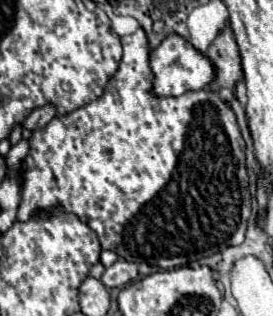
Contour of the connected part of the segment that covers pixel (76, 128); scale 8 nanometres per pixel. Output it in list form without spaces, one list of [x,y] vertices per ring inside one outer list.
[[[139,28],[131,36],[121,38],[123,44],[123,58],[119,62],[119,70],[115,76],[105,86],[103,96],[97,100],[65,114],[65,116],[55,116],[47,126],[41,130],[35,130],[29,138],[29,154],[21,162],[23,170],[23,200],[19,204],[19,220],[29,220],[33,216],[33,210],[43,210],[43,208],[53,208],[61,204],[67,212],[73,212],[79,216],[81,222],[85,222],[101,242],[103,250],[113,250],[127,262],[147,262],[149,266],[159,266],[163,270],[169,268],[179,268],[187,266],[191,262],[197,262],[201,258],[207,258],[211,254],[221,252],[225,246],[235,246],[245,240],[245,230],[247,230],[247,218],[251,214],[251,194],[247,190],[247,168],[245,168],[245,150],[243,150],[243,138],[239,132],[239,126],[235,122],[235,114],[231,112],[229,104],[219,98],[217,92],[203,88],[197,92],[185,92],[179,98],[157,98],[151,94],[151,84],[153,84],[153,72],[149,70],[149,42],[145,38],[143,28]]]

